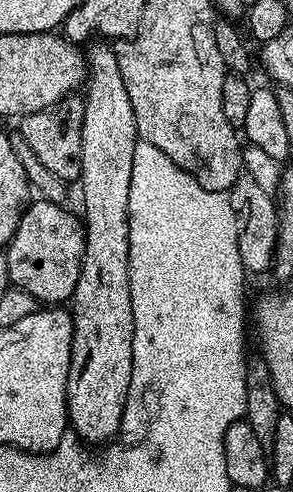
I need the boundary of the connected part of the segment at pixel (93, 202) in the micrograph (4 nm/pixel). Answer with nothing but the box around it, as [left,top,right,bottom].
[67,41,140,444]

